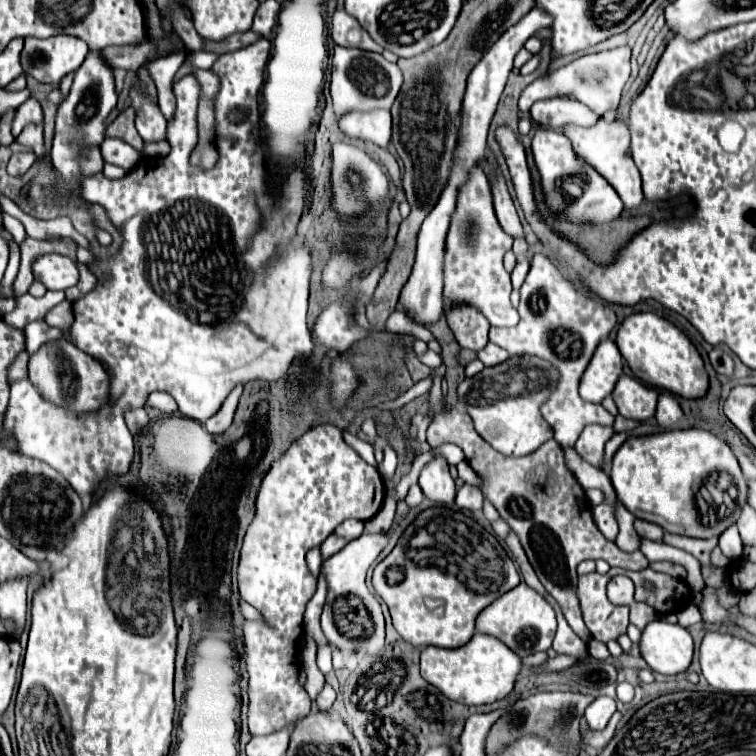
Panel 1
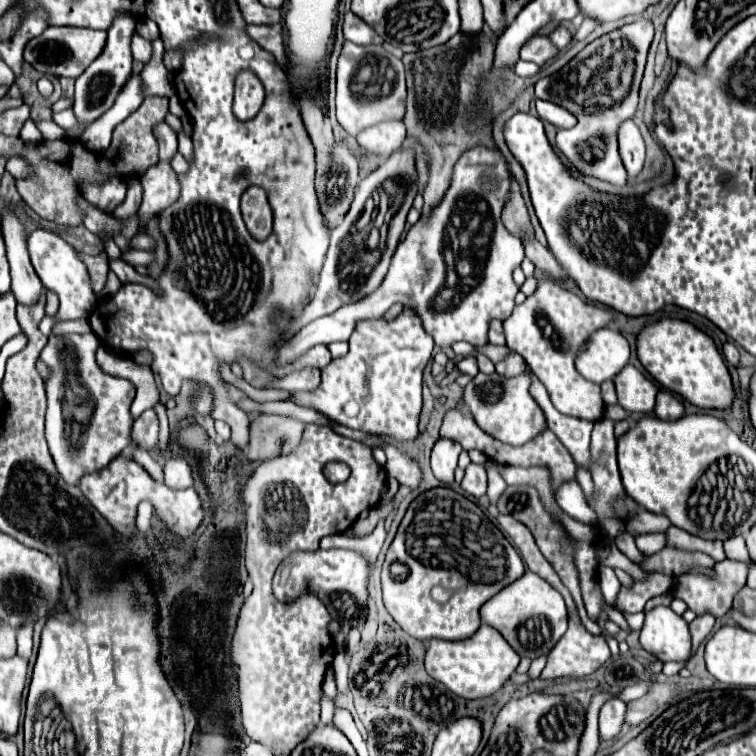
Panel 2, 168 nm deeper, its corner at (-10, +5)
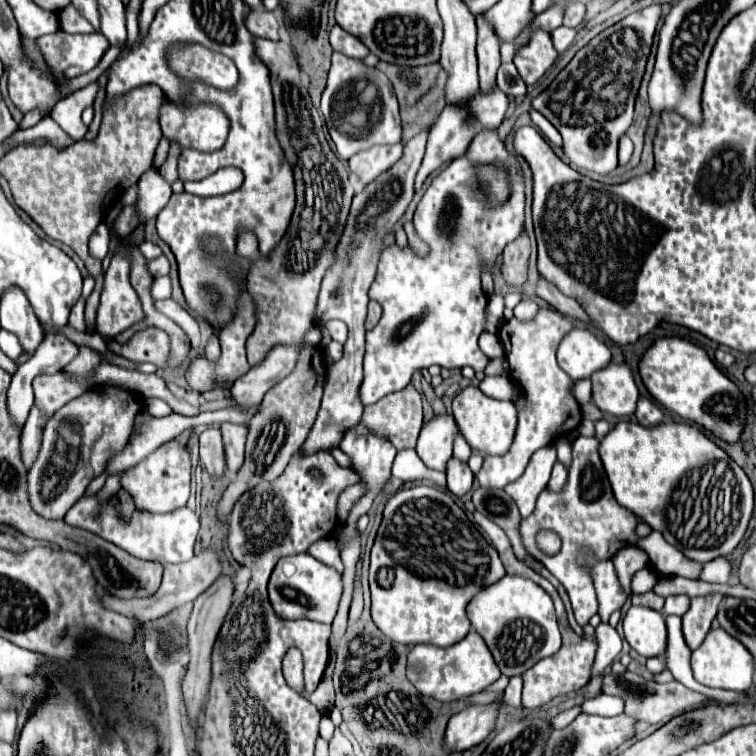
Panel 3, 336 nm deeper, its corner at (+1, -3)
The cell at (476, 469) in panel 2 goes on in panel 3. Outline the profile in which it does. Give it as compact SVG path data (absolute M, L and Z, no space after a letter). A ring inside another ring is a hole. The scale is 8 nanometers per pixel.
M451 458L449 464L445 466L447 474L447 488L455 496L465 496L471 490L473 484L473 472L467 466L467 462L461 462L457 458Z

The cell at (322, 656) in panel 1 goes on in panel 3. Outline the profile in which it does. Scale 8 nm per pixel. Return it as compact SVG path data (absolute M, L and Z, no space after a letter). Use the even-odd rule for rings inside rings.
M322 714L319 724L319 735L329 742L333 736L335 727L328 714Z

